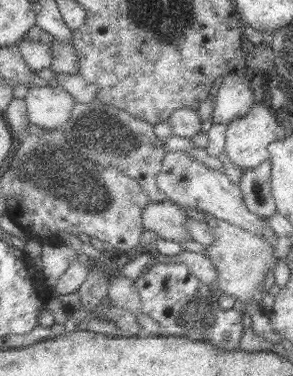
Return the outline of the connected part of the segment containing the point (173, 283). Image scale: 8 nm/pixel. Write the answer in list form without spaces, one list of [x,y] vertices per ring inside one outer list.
[[[185,263],[154,264],[139,276],[136,281],[140,298],[141,312],[156,320],[160,328],[167,330],[165,336],[206,341],[222,351],[240,349],[240,340],[244,327],[241,312],[238,310],[222,310],[217,303],[217,292],[213,286],[200,281],[196,275],[188,271]]]

